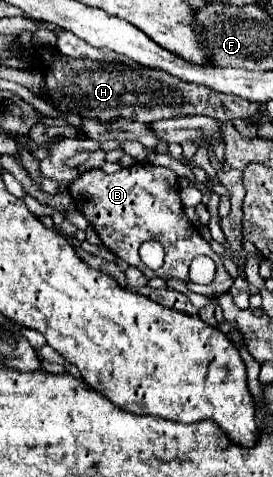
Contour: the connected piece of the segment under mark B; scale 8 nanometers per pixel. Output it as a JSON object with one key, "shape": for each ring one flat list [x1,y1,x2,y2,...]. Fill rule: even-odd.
{"shape":[[138,162,134,166,122,168,116,174,106,174,100,168,86,170,84,174,78,176,78,180,74,180,70,184,70,196,74,198,76,208,84,214,88,224,94,226,102,244,106,248,110,248,126,264,142,270,142,274,148,280,154,276,158,276,162,280,176,278,176,280,186,282,192,292,204,294,210,298,218,298,230,290,234,280,222,266,220,256,216,256,216,252,210,248,210,244,200,236,200,230,188,222,184,208,182,208,182,200,180,200,178,176,170,168],[146,240,158,240,166,252,164,266,156,272,152,272,148,268,140,268,138,248],[198,254,216,258,216,278,212,280,212,284,202,286,202,284,190,282,190,278,188,278,190,262]]}

